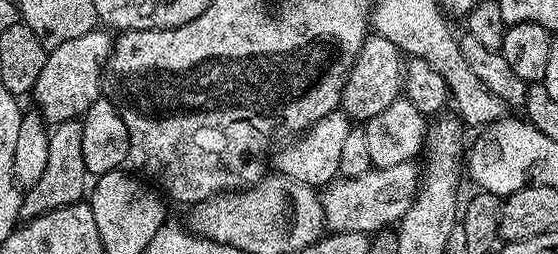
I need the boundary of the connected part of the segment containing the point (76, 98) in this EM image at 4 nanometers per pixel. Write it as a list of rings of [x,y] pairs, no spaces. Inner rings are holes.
[[[95,29],[89,31],[88,33],[84,33],[84,37],[76,37],[72,41],[64,41],[64,45],[49,48],[46,57],[46,64],[44,65],[44,69],[40,69],[40,77],[36,77],[36,85],[34,86],[34,90],[32,92],[32,100],[34,99],[35,105],[38,106],[38,108],[36,108],[37,114],[41,116],[47,124],[57,125],[60,123],[66,123],[70,119],[81,120],[82,116],[85,115],[89,107],[100,98],[100,76],[103,69],[103,64],[100,61],[105,60],[106,56],[109,55],[111,46],[111,36],[106,36],[105,33],[102,32],[102,29]]]

